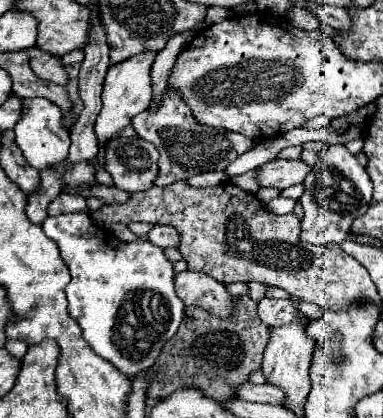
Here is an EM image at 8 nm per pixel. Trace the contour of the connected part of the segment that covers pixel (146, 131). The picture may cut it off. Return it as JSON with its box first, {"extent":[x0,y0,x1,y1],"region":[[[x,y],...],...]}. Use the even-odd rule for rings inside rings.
{"extent":[133,88,255,186],"region":[[[169,88],[161,108],[153,114],[141,112],[133,118],[133,126],[139,134],[139,138],[151,142],[159,150],[159,178],[155,180],[157,186],[167,186],[177,180],[185,180],[193,174],[201,172],[211,172],[211,170],[225,170],[237,156],[243,152],[251,150],[255,142],[251,138],[245,138],[235,132],[219,130],[219,128],[209,128],[199,124],[191,116],[191,108],[183,102],[183,96],[179,90]]]}

